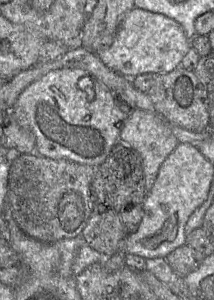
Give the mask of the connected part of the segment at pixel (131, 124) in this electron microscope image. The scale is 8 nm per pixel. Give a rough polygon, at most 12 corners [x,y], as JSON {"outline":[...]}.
{"outline":[[128,114],[118,142],[139,153],[147,194],[179,144],[163,117]]}

